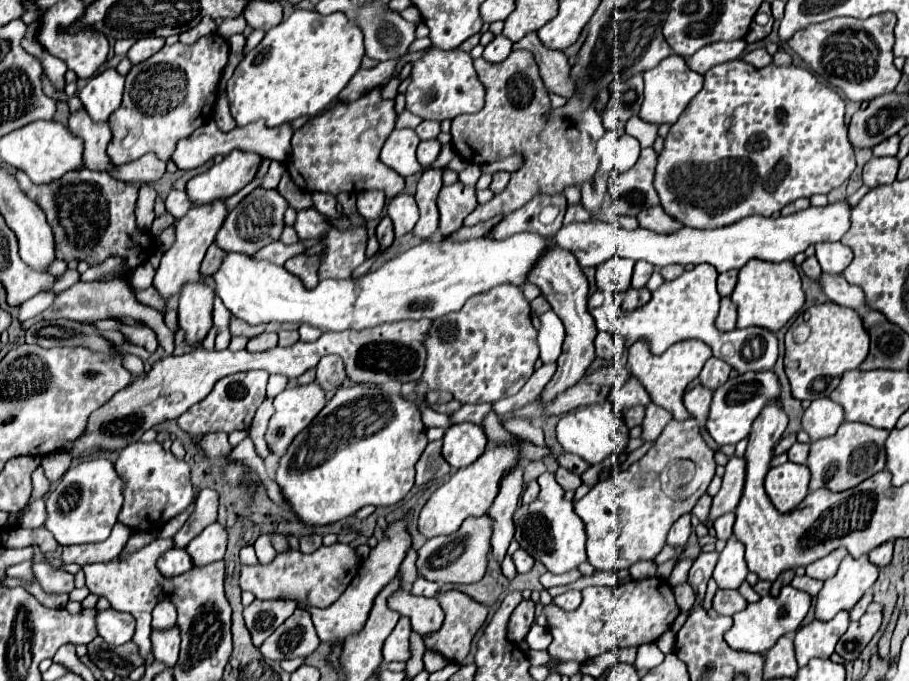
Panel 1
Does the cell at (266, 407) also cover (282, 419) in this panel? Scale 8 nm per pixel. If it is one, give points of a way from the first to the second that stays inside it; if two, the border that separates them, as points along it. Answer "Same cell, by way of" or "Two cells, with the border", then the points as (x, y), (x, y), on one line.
Two cells, with the border (271, 453), (271, 448), (265, 438), (265, 434), (267, 433), (269, 420), (271, 420), (271, 416), (275, 414), (274, 399)

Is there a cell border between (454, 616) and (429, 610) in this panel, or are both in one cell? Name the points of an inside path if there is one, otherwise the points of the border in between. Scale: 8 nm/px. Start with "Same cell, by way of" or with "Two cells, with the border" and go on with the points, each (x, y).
Two cells, with the border (424, 639), (428, 639), (430, 635), (433, 635), (433, 632), (438, 632), (444, 624), (445, 612), (443, 612), (438, 599)

